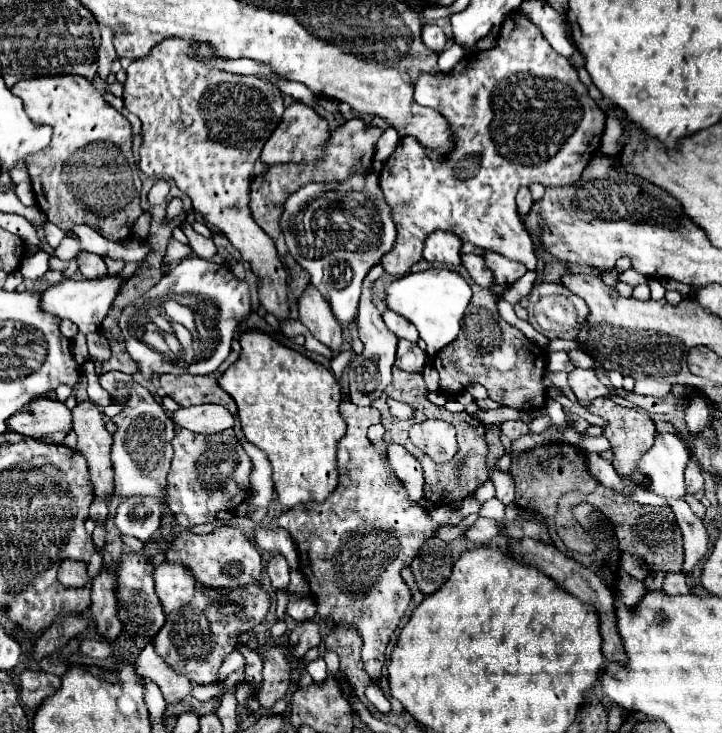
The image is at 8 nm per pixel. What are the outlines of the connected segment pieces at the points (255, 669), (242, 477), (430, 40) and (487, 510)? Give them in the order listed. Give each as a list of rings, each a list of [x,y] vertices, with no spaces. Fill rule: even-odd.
[[[241,645],[239,651],[243,653],[245,657],[245,681],[253,687],[253,691],[257,691],[257,687],[261,685],[261,669],[263,669],[263,661],[261,657],[257,655],[257,651],[251,651],[249,647]]]
[[[175,427],[173,449],[175,455],[167,475],[167,505],[179,525],[191,527],[211,523],[215,521],[217,511],[235,511],[247,499],[253,463],[237,441],[233,429],[217,435],[197,435],[183,427]]]
[[[425,25],[423,27],[423,43],[427,43],[429,49],[435,53],[441,53],[447,45],[447,37],[439,25]]]
[[[490,499],[481,506],[481,517],[501,521],[505,517],[505,505],[498,499]]]

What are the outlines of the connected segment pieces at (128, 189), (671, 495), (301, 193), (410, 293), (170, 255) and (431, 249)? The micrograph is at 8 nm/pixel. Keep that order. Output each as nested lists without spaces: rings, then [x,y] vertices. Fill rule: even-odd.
[[[37,77],[17,83],[11,91],[23,99],[31,121],[53,129],[49,147],[25,159],[35,201],[47,219],[63,231],[71,231],[77,223],[131,231],[143,213],[139,205],[141,179],[131,153],[131,123],[105,103],[85,77]],[[73,155],[77,155],[77,167],[67,167]]]
[[[659,433],[655,445],[641,457],[637,469],[629,475],[631,483],[643,485],[649,479],[649,491],[667,499],[683,499],[687,495],[685,487],[685,465],[689,461],[685,443],[671,433]]]
[[[371,167],[363,173],[351,173],[345,181],[333,183],[307,183],[295,193],[291,193],[283,205],[279,217],[289,255],[309,273],[311,283],[321,291],[321,295],[331,303],[337,321],[349,321],[357,315],[357,303],[361,295],[361,285],[371,267],[381,263],[383,255],[393,249],[397,229],[393,221],[391,207],[387,205],[383,191],[379,187],[379,173]]]
[[[437,267],[403,275],[385,289],[385,305],[391,311],[399,313],[401,317],[409,319],[417,327],[419,337],[425,341],[427,353],[431,357],[457,339],[461,319],[465,315],[469,301],[471,301],[471,287],[465,283],[465,279],[459,273]]]
[[[171,237],[169,245],[167,245],[165,261],[167,261],[169,265],[175,265],[175,263],[179,263],[181,259],[185,259],[185,257],[189,257],[189,255],[191,255],[191,247],[189,247],[189,245],[185,245],[185,243],[179,243],[177,239],[173,239],[173,237]]]
[[[435,231],[427,237],[423,259],[429,263],[459,265],[461,263],[461,245],[463,241],[451,231]]]

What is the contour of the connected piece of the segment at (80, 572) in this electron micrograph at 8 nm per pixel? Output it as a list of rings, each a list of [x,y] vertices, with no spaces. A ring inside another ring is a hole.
[[[71,559],[61,563],[57,576],[65,587],[82,587],[90,580],[86,563]]]

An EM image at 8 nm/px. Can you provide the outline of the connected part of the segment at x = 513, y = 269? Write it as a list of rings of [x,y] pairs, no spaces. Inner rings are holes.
[[[485,251],[485,261],[487,261],[487,267],[493,271],[495,275],[495,281],[507,289],[509,285],[513,285],[519,277],[525,275],[525,267],[517,261],[511,261],[511,259],[505,259],[493,251]]]

